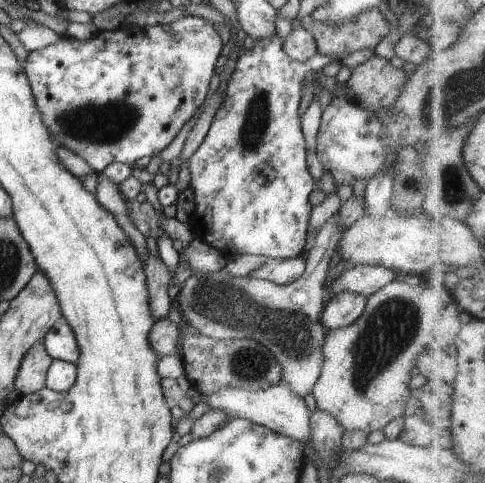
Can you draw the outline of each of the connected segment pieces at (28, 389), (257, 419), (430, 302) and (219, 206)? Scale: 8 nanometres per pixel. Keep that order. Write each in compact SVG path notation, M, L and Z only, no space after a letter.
M35 342L20 361L12 383L13 392L18 396L29 395L44 388L46 373L52 360L42 342Z
M283 383L257 391L222 387L212 393L201 393L189 387L185 395L193 406L204 404L210 410L223 412L223 415L228 419L246 419L279 435L299 441L301 444L306 441L310 446L310 429L308 426L310 414L307 411L304 400L292 394L291 390Z
M441 275L417 278L409 282L394 280L366 299L362 314L346 328L327 332L322 345L323 363L311 396L315 407L329 414L343 431L360 431L368 435L403 413L407 398L417 383L415 358L423 348L454 351L461 328L461 306L440 284Z
M275 33L269 37L262 37L253 41L253 46L249 50L242 52L241 56L239 56L237 64L235 64L235 69L228 77L224 100L221 102L216 114L212 117L213 121L203 141L195 148L194 152L189 156L189 159L185 162L185 166L189 169L189 174L191 175L189 186L193 196L193 214L201 214L201 216L193 216L189 222L199 222L199 232L205 232L205 234L201 234L201 241L204 241L209 247L215 248L219 252L226 253L228 257L235 255L254 255L269 259L289 259L297 257L305 244L307 222L310 218L311 210L311 206L308 204L308 197L318 184L311 178L307 171L304 137L301 131L299 112L297 112L302 81L306 73L320 71L328 63L339 61L340 59L333 58L332 60L331 56L318 53L302 62L289 59L283 53L282 41Z

